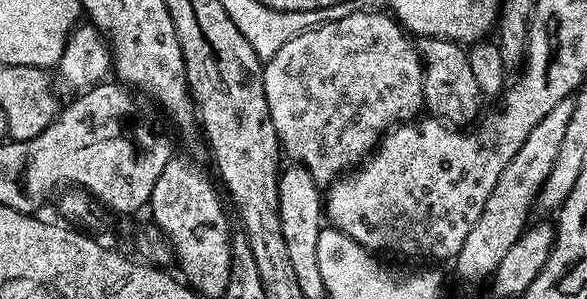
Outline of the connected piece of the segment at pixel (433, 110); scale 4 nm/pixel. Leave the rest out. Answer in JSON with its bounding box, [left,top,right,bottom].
[415,37,482,127]

